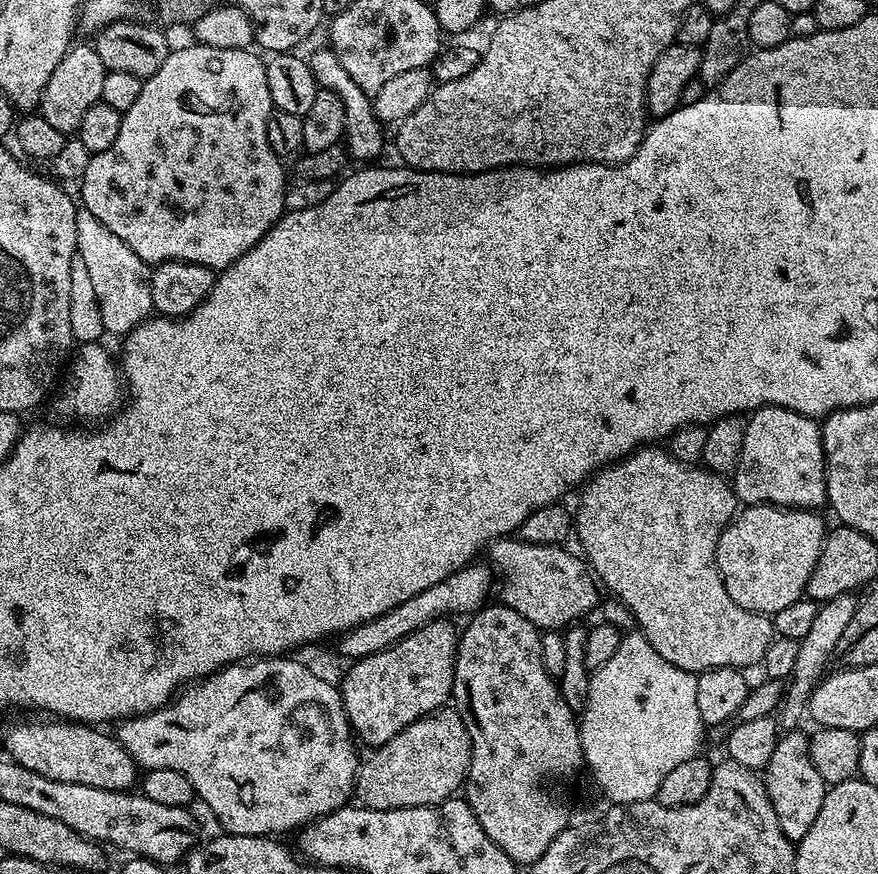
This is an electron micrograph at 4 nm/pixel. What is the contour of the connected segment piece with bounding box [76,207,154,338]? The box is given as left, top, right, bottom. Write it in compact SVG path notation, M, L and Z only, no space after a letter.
M81 207L76 213L76 255L86 262L86 270L94 285L94 295L98 298L98 310L102 314L105 333L113 332L117 338L137 328L143 320L153 315L150 298L149 265L144 263L118 234L113 234L90 214L90 210Z

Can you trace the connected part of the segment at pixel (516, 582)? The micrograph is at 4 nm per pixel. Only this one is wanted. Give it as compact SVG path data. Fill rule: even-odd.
M519 538L494 540L486 549L487 563L499 579L504 579L502 603L510 610L518 610L526 622L541 630L563 630L583 621L583 616L590 615L600 600L602 588L597 577L579 555L566 549L525 544Z

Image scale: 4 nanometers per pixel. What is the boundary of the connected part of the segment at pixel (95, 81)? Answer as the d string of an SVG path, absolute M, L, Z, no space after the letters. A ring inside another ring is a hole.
M73 43L68 52L54 66L54 74L50 74L50 82L40 91L40 107L38 114L55 126L59 132L75 134L90 106L101 103L102 81L105 80L108 69L104 67L102 58L98 58L98 50L91 44Z

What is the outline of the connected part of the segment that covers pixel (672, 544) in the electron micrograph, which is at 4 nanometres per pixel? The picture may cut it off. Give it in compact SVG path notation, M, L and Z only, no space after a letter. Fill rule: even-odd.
M697 466L693 472L611 472L609 468L599 469L579 489L580 501L574 507L574 536L580 539L580 544L584 547L583 555L590 565L591 571L598 577L599 583L605 589L608 588L632 611L632 616L636 619L635 627L644 633L644 637L674 666L678 666L687 672L697 674L706 671L708 668L739 668L748 670L751 664L759 665L763 661L766 650L774 638L772 631L772 621L763 612L751 612L742 606L738 606L726 594L726 586L722 582L722 574L716 565L716 547L721 532L728 527L730 521L737 515L738 501L731 483L728 484L723 475L709 471L704 466Z

